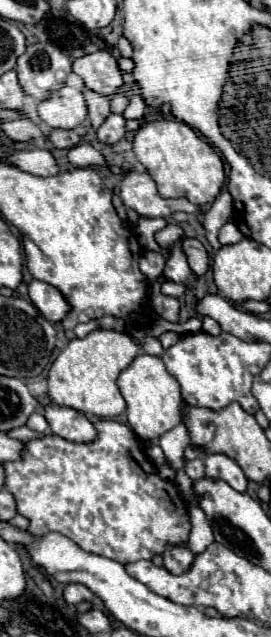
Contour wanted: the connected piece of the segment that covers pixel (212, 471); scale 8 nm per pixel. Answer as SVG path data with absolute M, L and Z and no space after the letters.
M210 454L206 456L206 476L212 480L224 480L236 492L246 492L246 476L242 468L224 454Z

